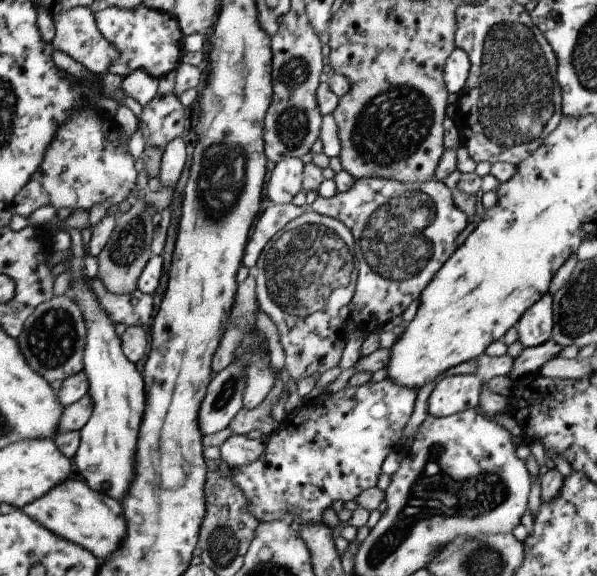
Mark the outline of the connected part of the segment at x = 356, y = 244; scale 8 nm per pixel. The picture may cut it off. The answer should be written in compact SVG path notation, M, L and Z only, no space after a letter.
M360 178L351 189L336 192L329 199L317 195L307 207L318 215L338 220L353 237L354 293L348 304L349 319L357 332L368 334L376 332L393 317L400 316L410 303L419 298L441 265L458 249L455 239L468 225L468 218L452 201L451 191L436 179L408 183L382 178Z

